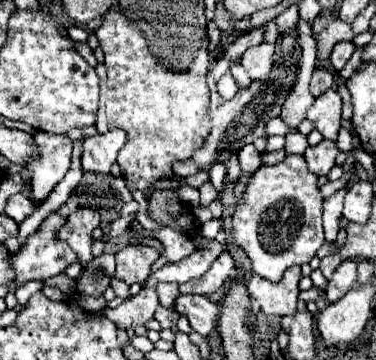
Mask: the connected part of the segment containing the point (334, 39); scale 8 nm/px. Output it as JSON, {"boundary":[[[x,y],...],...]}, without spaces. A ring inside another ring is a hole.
{"boundary":[[[333,20],[321,34],[319,34],[319,38],[317,38],[317,58],[319,60],[325,60],[325,58],[329,58],[329,54],[331,54],[331,50],[333,50],[333,46],[337,44],[337,42],[341,42],[341,40],[345,40],[345,38],[353,38],[355,34],[353,34],[353,30],[351,30],[351,26],[347,24],[347,22],[343,22],[343,20]]]}

